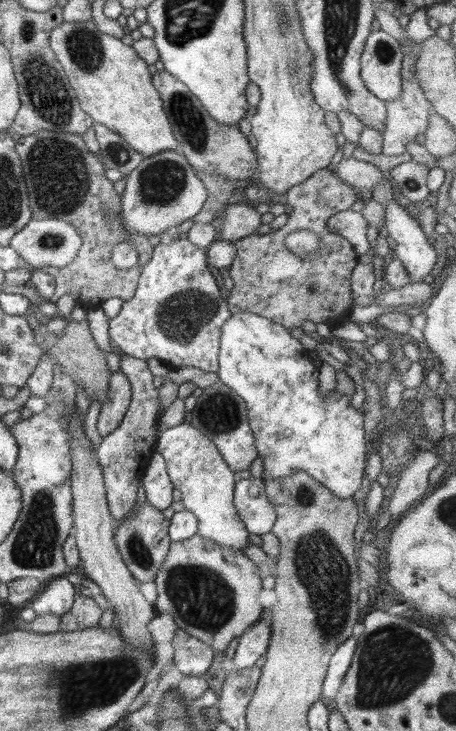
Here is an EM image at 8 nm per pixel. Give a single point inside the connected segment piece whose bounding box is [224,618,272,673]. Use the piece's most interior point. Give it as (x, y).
(254, 642)

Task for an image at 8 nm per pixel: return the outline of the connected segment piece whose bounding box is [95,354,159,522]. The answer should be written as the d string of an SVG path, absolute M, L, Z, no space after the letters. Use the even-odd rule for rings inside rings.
M126 354L120 356L120 372L128 377L132 389L128 410L117 430L103 438L102 444L95 452L98 466L102 468L106 500L110 516L119 522L136 504L138 487L152 453L156 451L157 423L159 409L159 392L152 384L153 375L148 369L147 361Z

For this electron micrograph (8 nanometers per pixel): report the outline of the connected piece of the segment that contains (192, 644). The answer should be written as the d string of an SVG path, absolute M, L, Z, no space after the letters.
M181 629L174 634L173 664L182 675L204 676L213 662L214 651L210 646L190 636Z

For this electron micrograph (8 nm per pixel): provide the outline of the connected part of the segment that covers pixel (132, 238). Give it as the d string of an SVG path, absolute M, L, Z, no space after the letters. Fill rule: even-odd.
M39 130L20 135L15 150L21 161L31 219L64 220L76 228L82 240L78 256L68 266L41 266L42 272L55 279L55 294L49 301L55 303L68 294L87 309L101 306L108 298L131 300L137 290L142 265L152 257L153 246L148 235L125 230L121 196L105 176L104 164L90 152L81 135L72 133ZM124 240L134 243L138 249L139 264L128 270L120 270L111 260L112 247Z

